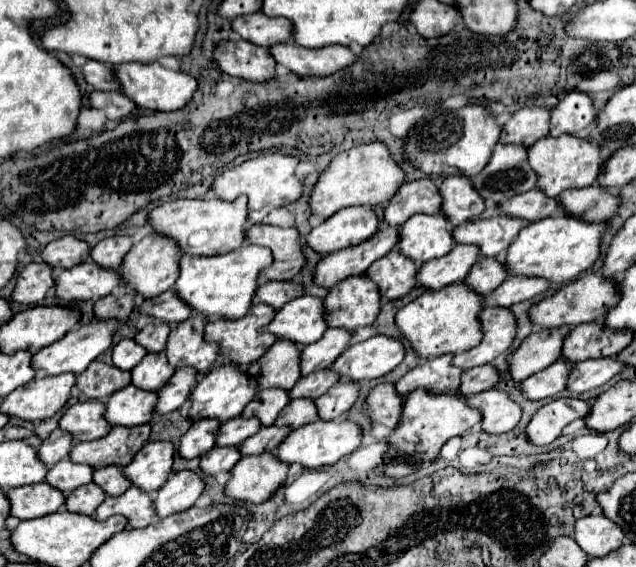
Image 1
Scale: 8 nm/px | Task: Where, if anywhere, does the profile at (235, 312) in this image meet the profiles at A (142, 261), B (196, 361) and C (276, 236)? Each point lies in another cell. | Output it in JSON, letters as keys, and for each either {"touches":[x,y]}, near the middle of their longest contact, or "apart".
{"A":{"touches":[178,270]},"B":{"touches":[202,315]},"C":{"touches":[268,249]}}

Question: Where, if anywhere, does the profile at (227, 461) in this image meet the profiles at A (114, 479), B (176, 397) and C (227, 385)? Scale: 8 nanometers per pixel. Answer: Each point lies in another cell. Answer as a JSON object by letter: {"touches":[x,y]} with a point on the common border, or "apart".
{"A":"apart","B":"apart","C":"apart"}

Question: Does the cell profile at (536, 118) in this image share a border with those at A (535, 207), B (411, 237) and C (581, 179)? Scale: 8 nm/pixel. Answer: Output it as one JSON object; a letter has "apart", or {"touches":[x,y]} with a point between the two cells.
{"A":"apart","B":"apart","C":{"touches":[538,140]}}

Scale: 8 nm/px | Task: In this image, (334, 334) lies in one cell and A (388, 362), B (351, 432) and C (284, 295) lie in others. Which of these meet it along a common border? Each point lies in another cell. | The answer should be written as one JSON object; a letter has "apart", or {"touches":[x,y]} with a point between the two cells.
{"A":{"touches":[338,356]},"B":"apart","C":"apart"}

